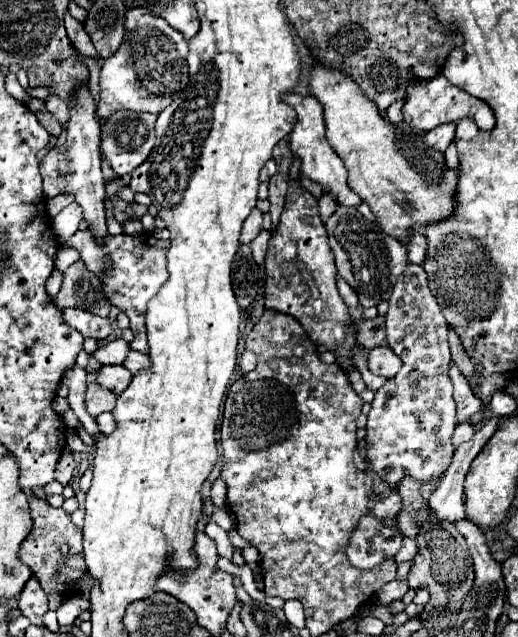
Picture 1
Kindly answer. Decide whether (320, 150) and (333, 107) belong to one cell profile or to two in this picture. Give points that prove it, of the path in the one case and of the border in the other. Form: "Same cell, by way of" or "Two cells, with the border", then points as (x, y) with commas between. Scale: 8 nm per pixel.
Two cells, with the border (312, 95), (323, 105), (326, 139), (332, 146), (332, 149), (337, 154), (340, 154), (348, 170), (350, 189), (362, 201)

